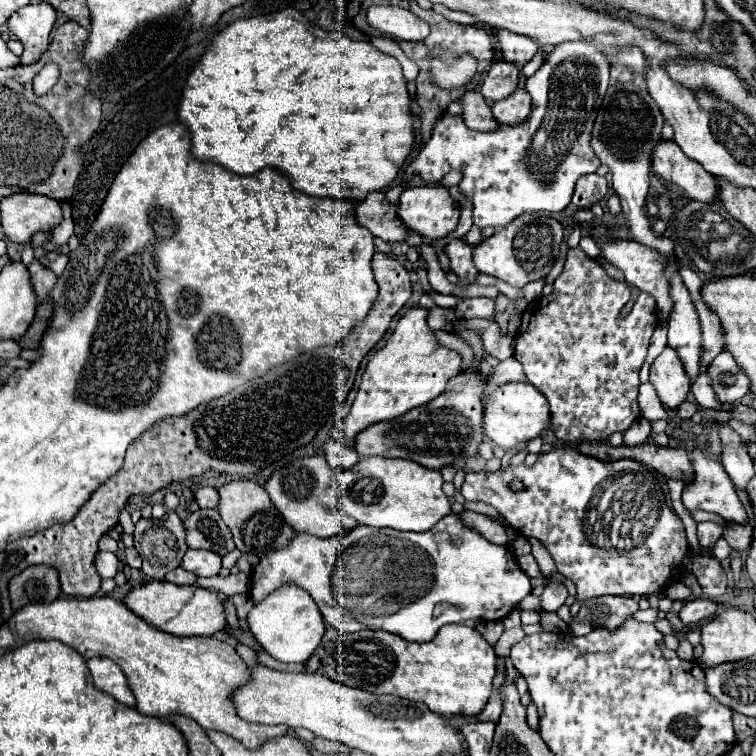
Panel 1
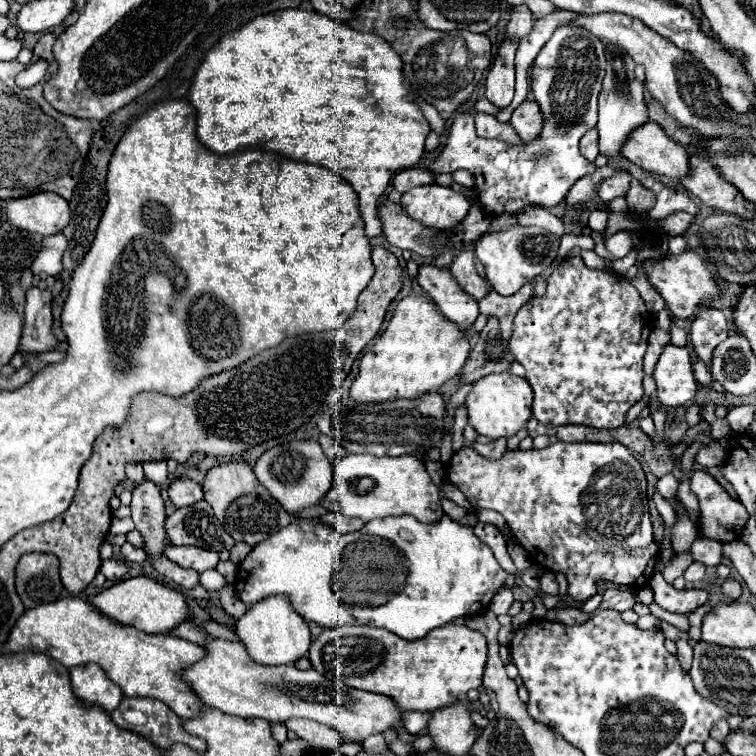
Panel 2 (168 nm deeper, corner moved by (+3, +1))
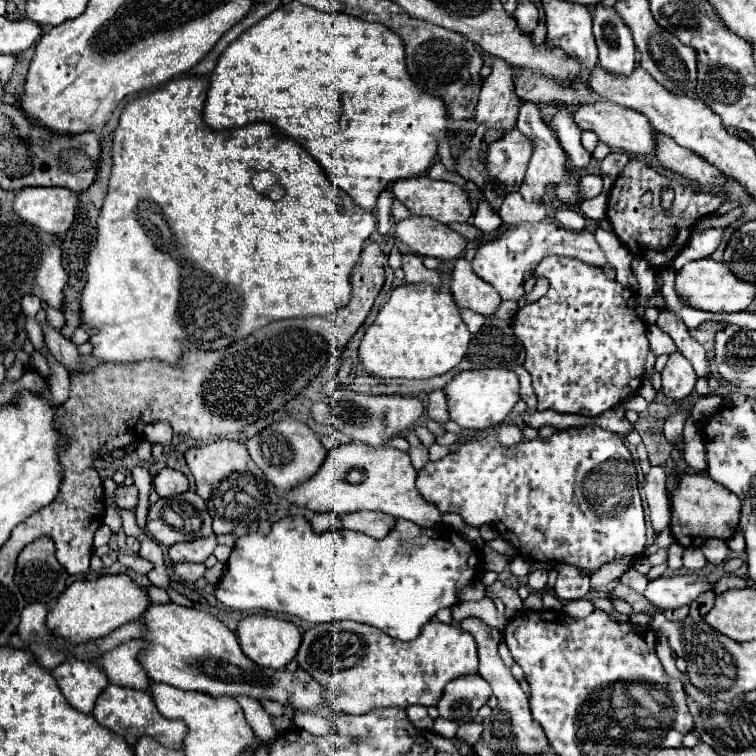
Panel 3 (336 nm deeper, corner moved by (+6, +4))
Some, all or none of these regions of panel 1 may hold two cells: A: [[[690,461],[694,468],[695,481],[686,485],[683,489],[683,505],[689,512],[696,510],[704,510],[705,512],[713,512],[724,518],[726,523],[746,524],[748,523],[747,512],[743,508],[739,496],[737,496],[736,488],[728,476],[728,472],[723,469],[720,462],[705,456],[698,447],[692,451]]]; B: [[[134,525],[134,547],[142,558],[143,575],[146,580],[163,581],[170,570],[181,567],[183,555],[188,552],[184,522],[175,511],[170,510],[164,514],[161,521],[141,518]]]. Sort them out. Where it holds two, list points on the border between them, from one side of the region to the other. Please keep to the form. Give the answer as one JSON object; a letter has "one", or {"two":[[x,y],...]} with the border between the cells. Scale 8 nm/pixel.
{"A":"one","B":"one"}

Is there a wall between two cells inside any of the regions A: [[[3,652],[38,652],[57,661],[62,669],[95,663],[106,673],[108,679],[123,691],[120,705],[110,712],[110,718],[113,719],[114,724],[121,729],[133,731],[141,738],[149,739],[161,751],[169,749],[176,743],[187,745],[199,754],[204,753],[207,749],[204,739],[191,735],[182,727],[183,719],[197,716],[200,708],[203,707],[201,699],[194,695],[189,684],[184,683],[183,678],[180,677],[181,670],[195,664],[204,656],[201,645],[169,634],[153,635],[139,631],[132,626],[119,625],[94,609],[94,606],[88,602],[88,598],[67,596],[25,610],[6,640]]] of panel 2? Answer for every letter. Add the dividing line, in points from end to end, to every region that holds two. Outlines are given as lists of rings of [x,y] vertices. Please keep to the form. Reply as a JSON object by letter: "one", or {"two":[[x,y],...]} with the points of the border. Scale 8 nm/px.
{"A":{"two":[[123,696],[148,696],[158,699],[181,720]]}}

